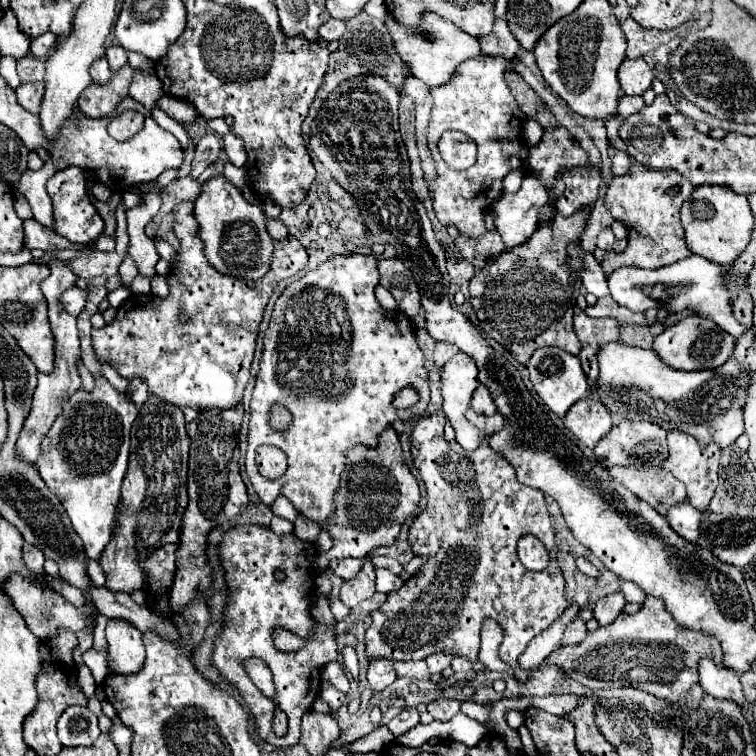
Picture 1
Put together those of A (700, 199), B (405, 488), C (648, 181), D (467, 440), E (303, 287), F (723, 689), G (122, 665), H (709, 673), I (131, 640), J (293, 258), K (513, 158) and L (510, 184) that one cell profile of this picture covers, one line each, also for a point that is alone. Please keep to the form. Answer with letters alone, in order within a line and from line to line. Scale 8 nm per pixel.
A
B
C
D
E
F H
G I
J
K
L

